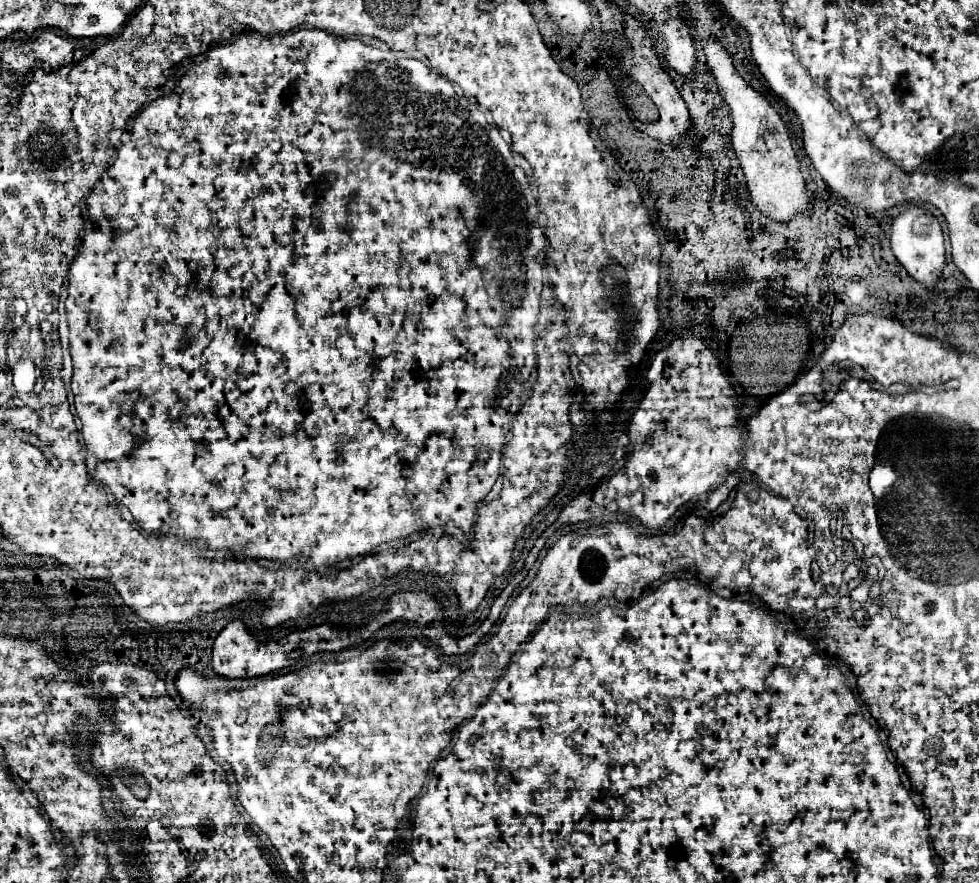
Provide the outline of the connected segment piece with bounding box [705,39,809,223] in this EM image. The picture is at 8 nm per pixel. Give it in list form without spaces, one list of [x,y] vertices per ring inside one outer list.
[[[711,39],[705,45],[705,55],[711,73],[719,83],[719,91],[725,103],[731,107],[733,149],[745,173],[753,205],[773,221],[791,221],[797,213],[803,213],[809,207],[809,193],[805,179],[799,171],[799,161],[791,147],[785,123],[781,121],[779,113],[769,105],[769,101],[761,93],[751,89],[743,81],[743,77],[739,77],[737,69],[733,67],[731,55],[725,53],[725,47],[721,43]]]

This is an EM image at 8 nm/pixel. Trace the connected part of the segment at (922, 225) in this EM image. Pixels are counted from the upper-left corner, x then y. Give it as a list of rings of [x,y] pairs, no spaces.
[[[911,207],[903,211],[891,223],[891,249],[897,261],[907,269],[907,273],[925,287],[931,287],[939,281],[941,269],[945,265],[945,245],[943,231],[939,221],[923,207]]]

